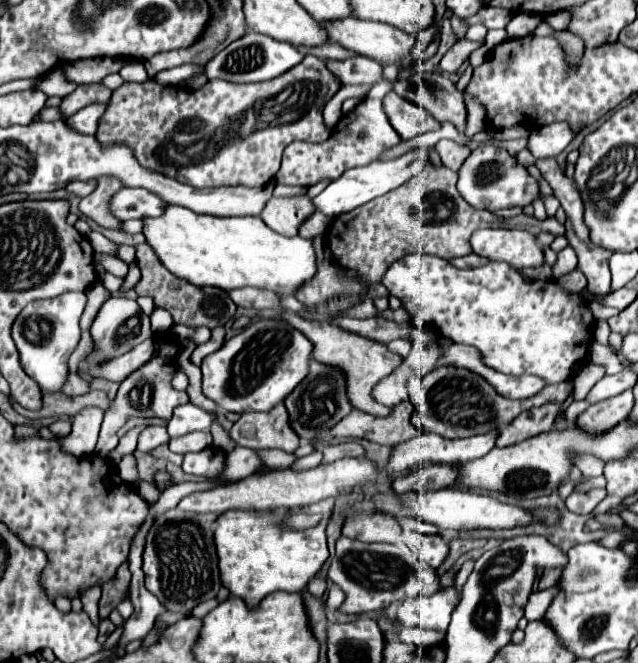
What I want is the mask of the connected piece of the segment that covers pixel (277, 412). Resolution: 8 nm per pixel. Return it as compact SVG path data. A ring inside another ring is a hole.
M278 403L270 411L244 413L230 429L230 437L238 445L250 449L282 449L294 453L300 445L300 437L288 423L284 403Z

